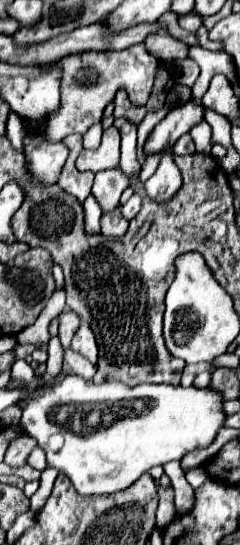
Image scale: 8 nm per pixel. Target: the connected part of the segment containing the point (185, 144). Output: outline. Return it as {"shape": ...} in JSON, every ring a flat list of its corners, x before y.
{"shape":[[182,135,174,145,176,155,186,155,186,153,194,153,194,151,196,151,196,145,194,145,194,139,190,135]]}

